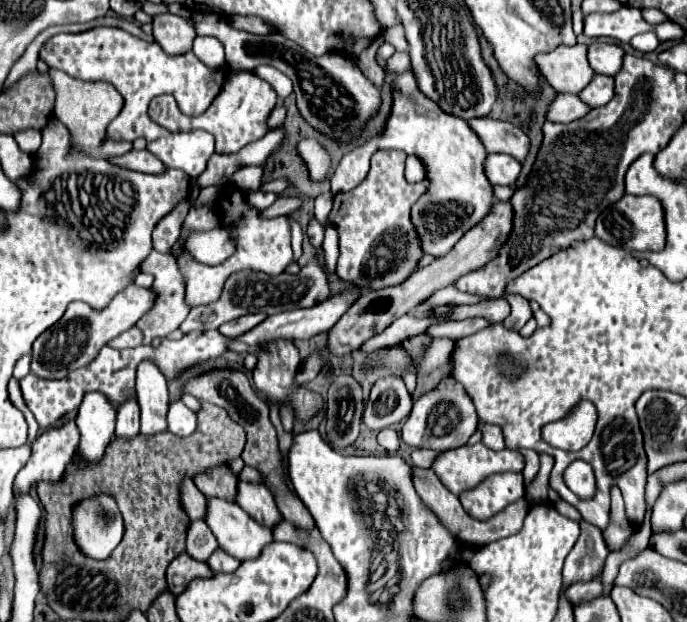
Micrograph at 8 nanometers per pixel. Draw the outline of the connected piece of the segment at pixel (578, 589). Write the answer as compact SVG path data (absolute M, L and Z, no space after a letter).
M600 575L592 581L578 581L578 583L570 585L566 591L566 597L572 605L580 603L580 601L590 601L598 595L602 595L602 577Z

